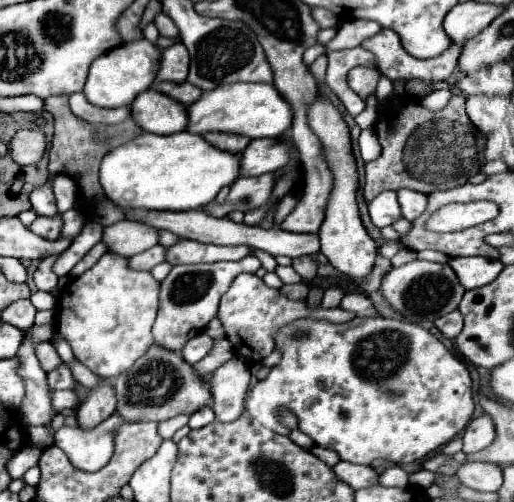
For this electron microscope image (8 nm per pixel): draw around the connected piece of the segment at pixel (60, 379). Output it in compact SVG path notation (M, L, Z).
M62 362L62 366L58 366L58 370L52 370L48 374L48 386L52 390L74 390L76 388L76 380L66 362Z

